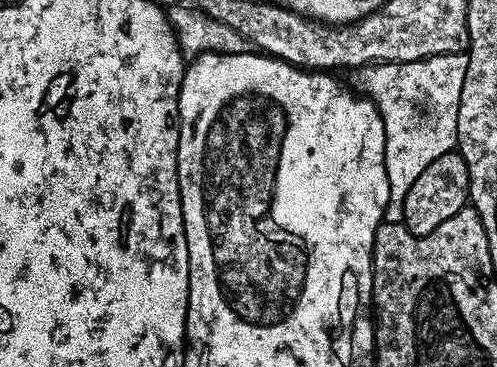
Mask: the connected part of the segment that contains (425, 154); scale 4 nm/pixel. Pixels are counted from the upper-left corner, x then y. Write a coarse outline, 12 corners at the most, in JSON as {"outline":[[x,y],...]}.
{"outline":[[467,54],[355,72],[384,122],[387,222],[457,150]]}

